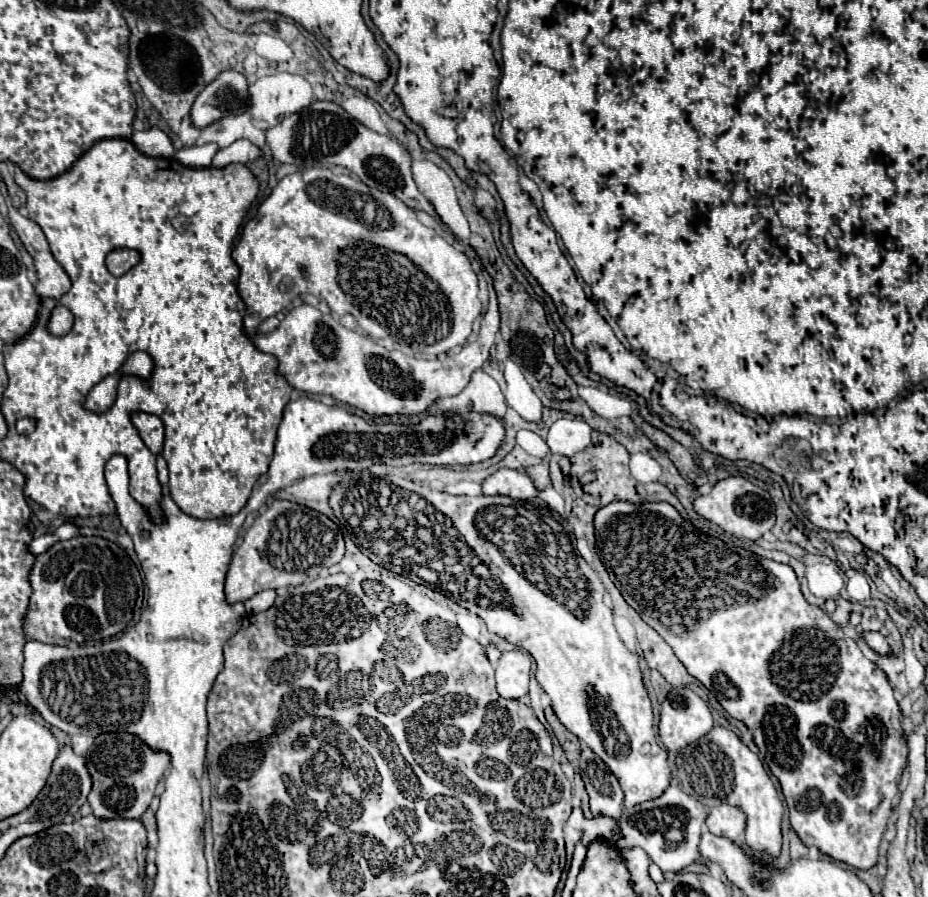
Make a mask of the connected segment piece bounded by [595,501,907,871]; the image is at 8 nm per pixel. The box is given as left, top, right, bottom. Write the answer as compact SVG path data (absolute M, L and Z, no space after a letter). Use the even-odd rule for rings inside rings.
M615 501L601 507L595 515L595 537L597 537L597 553L607 573L611 575L615 587L621 591L623 599L641 615L641 619L653 627L675 651L677 659L685 665L689 675L699 679L711 693L715 693L721 707L735 719L743 721L747 729L753 733L753 741L759 747L765 763L771 773L779 779L781 791L785 795L791 827L807 847L817 847L823 855L829 855L835 861L843 861L855 869L871 869L879 861L879 845L883 841L883 833L887 829L887 819L893 809L893 799L899 793L899 781L907 765L907 737L901 723L901 707L895 701L893 687L887 681L885 671L881 671L873 661L869 661L857 643L843 633L843 629L819 607L807 603L799 589L799 581L795 571L789 565L781 565L767 559L767 567L763 567L765 557L757 557L751 551L735 545L727 545L725 541L705 535L693 523L685 521L669 503L625 503ZM741 583L759 583L761 597L753 599L751 593L741 591Z

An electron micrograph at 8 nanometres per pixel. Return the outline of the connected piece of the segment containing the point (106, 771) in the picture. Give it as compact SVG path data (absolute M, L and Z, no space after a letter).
M101 733L89 747L87 767L93 777L89 805L93 815L105 819L139 819L149 807L155 787L170 767L170 756L165 751L155 751L133 733Z

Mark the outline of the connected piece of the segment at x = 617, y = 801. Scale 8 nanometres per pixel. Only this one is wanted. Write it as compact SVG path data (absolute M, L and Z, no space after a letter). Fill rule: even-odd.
M583 749L579 767L589 793L591 813L593 815L605 813L609 817L619 817L623 813L623 791L617 777L591 749Z

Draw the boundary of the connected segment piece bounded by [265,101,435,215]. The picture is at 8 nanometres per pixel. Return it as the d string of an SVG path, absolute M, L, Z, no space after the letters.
M313 101L303 111L283 117L275 127L265 131L265 143L271 149L271 159L277 163L301 163L303 159L303 163L311 163L311 167L341 165L367 185L389 191L405 205L435 215L431 203L419 193L413 181L411 155L403 149L403 145L351 119L351 115L345 113L337 103Z

